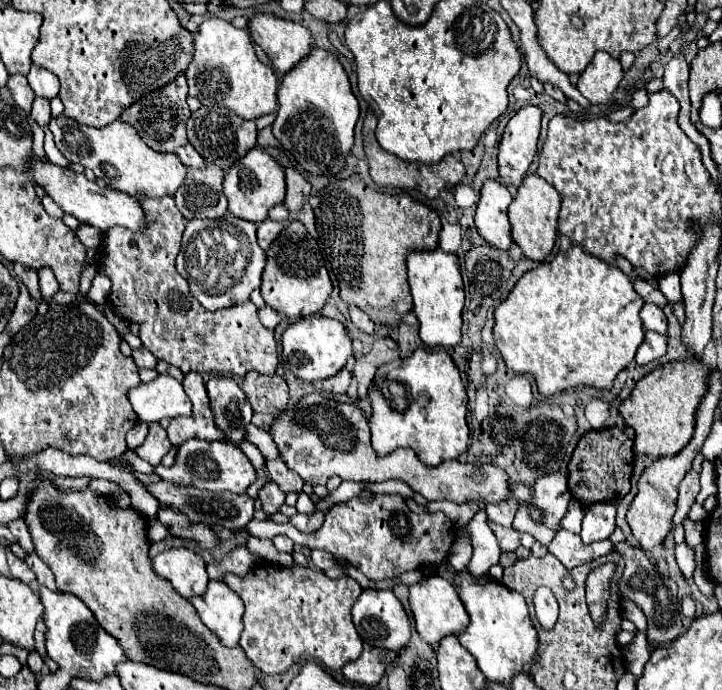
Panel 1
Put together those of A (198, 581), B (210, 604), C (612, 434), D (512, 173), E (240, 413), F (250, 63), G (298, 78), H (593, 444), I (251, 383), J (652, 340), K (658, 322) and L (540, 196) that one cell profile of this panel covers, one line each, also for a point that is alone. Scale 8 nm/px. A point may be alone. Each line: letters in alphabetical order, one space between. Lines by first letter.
A
B
C H
D
E
F
G
I
J
K
L

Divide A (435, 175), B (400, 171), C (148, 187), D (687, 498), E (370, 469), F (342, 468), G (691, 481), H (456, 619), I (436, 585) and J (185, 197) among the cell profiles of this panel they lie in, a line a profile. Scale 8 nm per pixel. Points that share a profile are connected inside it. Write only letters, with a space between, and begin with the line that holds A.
A B
C
D G
E F
H I
J

